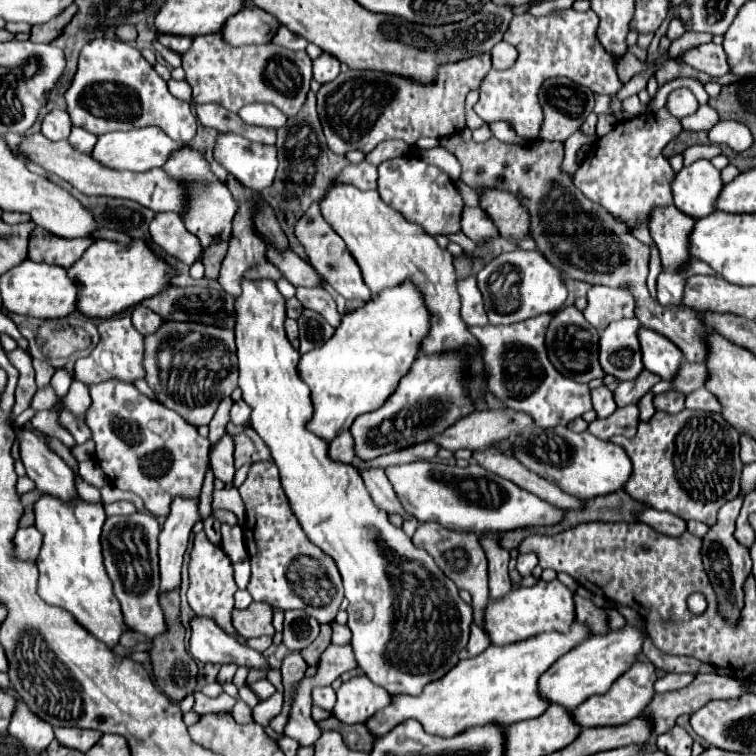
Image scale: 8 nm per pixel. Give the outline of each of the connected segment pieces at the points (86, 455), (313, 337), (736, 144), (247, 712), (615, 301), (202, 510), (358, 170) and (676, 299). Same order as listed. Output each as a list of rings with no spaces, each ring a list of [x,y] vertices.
[[[86,441],[82,445],[76,443],[70,451],[72,451],[72,455],[74,455],[76,461],[86,461],[86,459],[90,459],[94,455],[94,443],[92,441]]]
[[[306,309],[300,315],[298,325],[300,325],[300,353],[302,355],[312,351],[314,347],[320,347],[334,335],[334,329],[322,319],[322,315],[310,309]]]
[[[720,121],[710,129],[710,143],[728,145],[734,151],[746,151],[752,145],[750,129],[738,121]]]
[[[236,701],[234,709],[232,709],[232,717],[238,721],[238,723],[250,723],[252,721],[252,709],[244,703],[244,701]]]
[[[592,287],[588,291],[588,307],[584,317],[598,331],[606,329],[612,321],[634,317],[634,297],[628,287]]]
[[[208,471],[208,473],[206,473],[206,479],[204,479],[202,495],[198,497],[198,513],[200,513],[200,515],[210,515],[210,513],[212,513],[212,507],[210,507],[212,489],[214,489],[212,481],[214,481],[214,475],[212,475],[212,471]]]
[[[366,161],[358,163],[358,165],[348,165],[342,169],[342,173],[338,173],[332,179],[332,187],[334,185],[354,185],[358,189],[376,189],[376,179],[378,179],[378,169]]]
[[[672,273],[658,275],[658,303],[662,305],[682,305],[684,279]]]

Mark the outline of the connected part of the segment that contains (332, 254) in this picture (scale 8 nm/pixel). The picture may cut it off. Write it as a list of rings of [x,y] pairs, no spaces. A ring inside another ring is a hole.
[[[314,201],[310,205],[308,211],[302,213],[302,217],[298,219],[296,227],[294,227],[294,233],[298,237],[298,241],[302,243],[306,255],[308,255],[308,261],[310,265],[318,271],[318,275],[322,275],[322,279],[334,289],[338,291],[342,297],[346,299],[360,299],[360,301],[368,301],[370,299],[370,289],[366,287],[366,283],[362,281],[362,275],[360,275],[360,267],[358,263],[354,261],[354,257],[350,255],[348,247],[342,243],[342,239],[338,239],[336,231],[332,231],[330,223],[326,223],[322,219],[322,211],[320,211],[320,201]]]

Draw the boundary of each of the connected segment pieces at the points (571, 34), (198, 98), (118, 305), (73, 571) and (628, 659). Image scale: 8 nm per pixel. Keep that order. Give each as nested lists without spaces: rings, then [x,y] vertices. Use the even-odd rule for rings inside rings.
[[[564,9],[564,11],[554,11],[546,17],[532,17],[532,15],[518,15],[510,21],[510,27],[506,29],[504,41],[512,43],[518,49],[518,59],[516,63],[506,69],[506,71],[498,71],[492,69],[486,79],[480,85],[480,99],[474,105],[474,111],[486,121],[510,121],[516,129],[516,133],[524,139],[538,139],[538,131],[542,127],[542,107],[538,103],[538,91],[542,87],[542,83],[550,77],[568,77],[572,81],[598,81],[598,87],[602,89],[600,93],[604,95],[616,95],[616,91],[622,89],[622,81],[616,75],[614,69],[614,61],[616,57],[606,53],[604,47],[598,43],[596,39],[596,29],[598,29],[598,15],[594,15],[594,11],[586,11],[586,13],[578,13],[574,9]]]
[[[220,33],[194,37],[190,51],[182,55],[182,69],[186,71],[186,81],[192,87],[192,99],[196,103],[218,103],[232,113],[238,113],[244,105],[258,101],[258,103],[274,103],[288,117],[292,117],[302,109],[312,81],[312,59],[306,51],[290,51],[274,43],[232,47],[222,41]]]
[[[96,239],[68,269],[68,275],[78,283],[76,311],[86,317],[106,319],[138,305],[146,297],[160,293],[168,283],[172,269],[156,257],[156,253],[152,253],[148,243],[142,239],[134,239],[130,245]]]
[[[42,493],[34,503],[34,527],[38,527],[44,537],[38,555],[38,595],[48,605],[62,607],[72,613],[88,633],[112,647],[128,627],[122,619],[120,603],[112,593],[112,581],[108,579],[102,563],[100,531],[104,519],[102,503],[88,503],[80,497],[62,503],[62,499]]]
[[[626,625],[620,631],[608,631],[606,635],[592,635],[590,639],[582,641],[580,647],[562,655],[546,675],[538,681],[538,693],[542,699],[554,705],[562,705],[564,709],[574,709],[592,695],[602,695],[610,689],[610,685],[634,665],[636,653],[642,649],[642,629]]]

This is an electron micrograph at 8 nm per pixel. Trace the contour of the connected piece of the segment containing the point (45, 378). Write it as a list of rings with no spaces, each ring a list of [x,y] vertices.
[[[32,359],[35,370],[35,381],[37,387],[43,387],[50,384],[51,378],[55,373],[55,369],[45,360]]]

